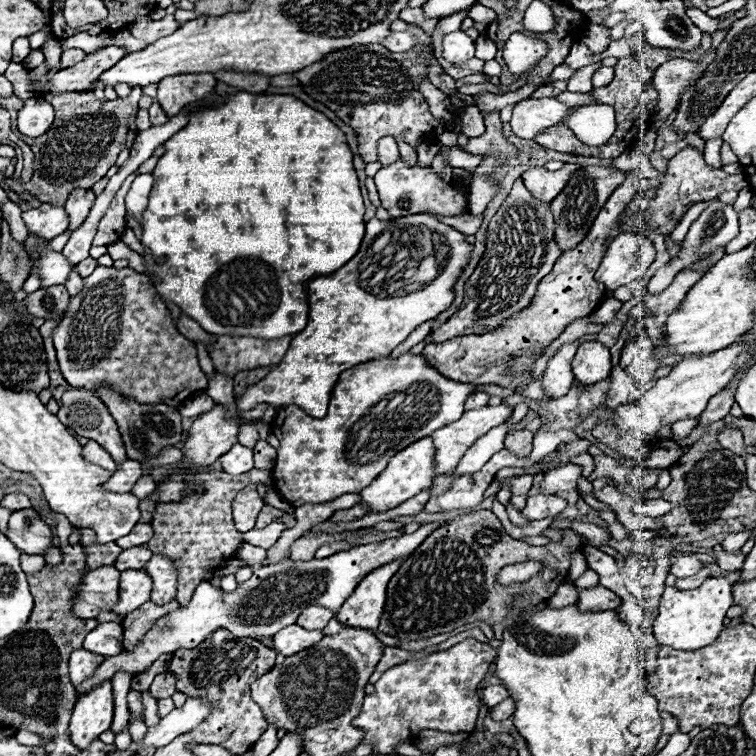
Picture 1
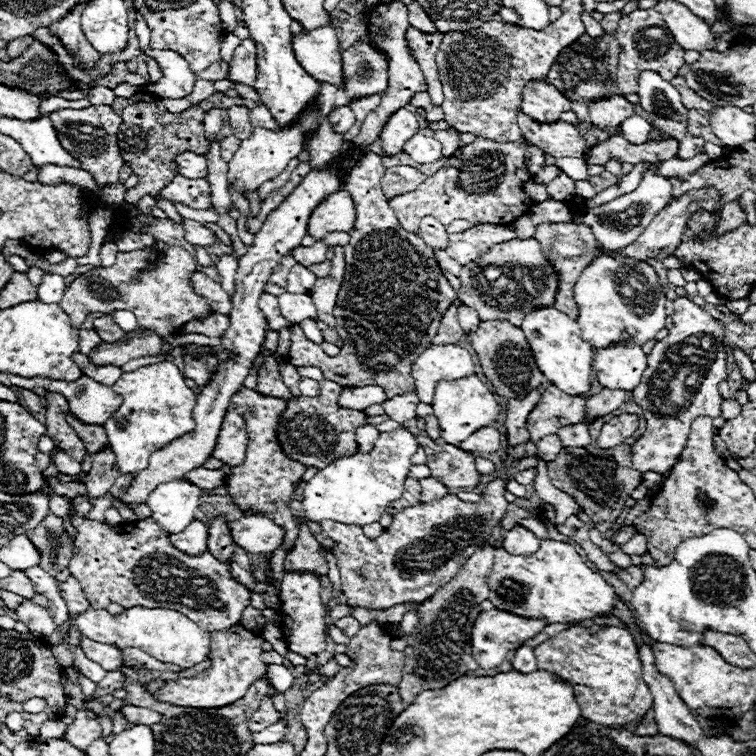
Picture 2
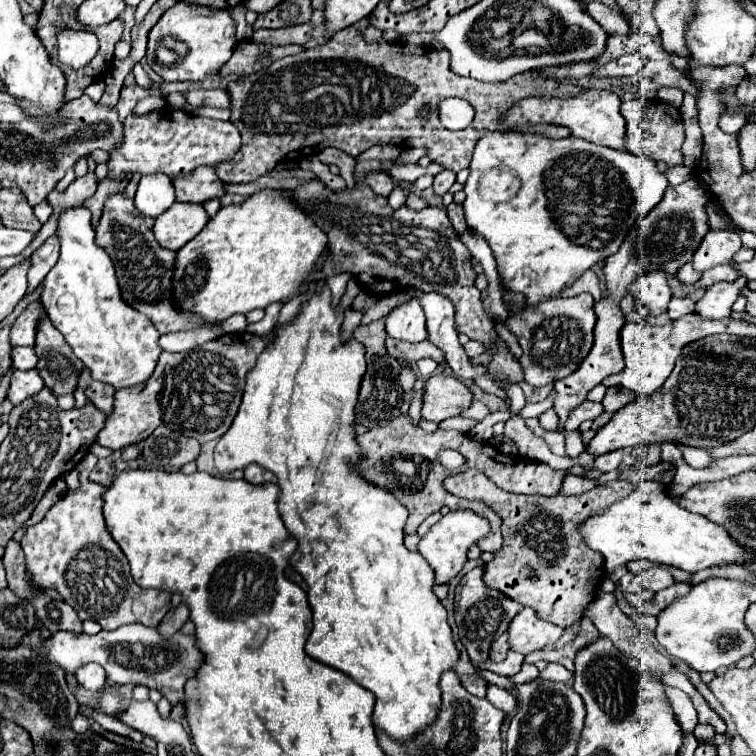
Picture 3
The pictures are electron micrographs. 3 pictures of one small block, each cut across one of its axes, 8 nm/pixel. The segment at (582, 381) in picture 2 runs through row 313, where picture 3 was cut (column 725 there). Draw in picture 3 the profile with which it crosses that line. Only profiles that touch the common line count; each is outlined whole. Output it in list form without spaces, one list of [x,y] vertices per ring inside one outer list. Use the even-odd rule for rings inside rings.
[[[642,480],[630,496],[584,520],[580,524],[580,534],[592,550],[604,556],[604,568],[608,574],[612,574],[618,566],[624,566],[638,558],[658,564],[670,564],[686,572],[704,570],[716,564],[744,564],[752,560],[752,552],[730,540],[728,532],[722,526],[710,522],[702,514],[692,514],[680,508],[668,496],[666,486],[654,480]]]

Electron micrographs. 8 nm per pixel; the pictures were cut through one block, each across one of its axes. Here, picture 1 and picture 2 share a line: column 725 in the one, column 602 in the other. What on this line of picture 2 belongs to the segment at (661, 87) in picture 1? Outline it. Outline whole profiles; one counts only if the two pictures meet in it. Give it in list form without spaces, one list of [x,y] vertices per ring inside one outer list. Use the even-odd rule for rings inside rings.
[[[582,12],[582,20],[584,20],[584,26],[586,26],[586,34],[590,38],[602,38],[604,36],[604,30],[602,30],[600,22],[596,22],[588,12]]]

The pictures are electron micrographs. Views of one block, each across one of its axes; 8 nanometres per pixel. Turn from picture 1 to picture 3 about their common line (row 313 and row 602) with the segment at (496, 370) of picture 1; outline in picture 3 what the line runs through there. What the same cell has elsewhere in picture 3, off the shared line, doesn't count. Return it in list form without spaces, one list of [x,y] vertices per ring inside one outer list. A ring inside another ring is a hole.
[[[464,470],[452,474],[444,480],[448,492],[468,498],[488,502],[496,514],[502,518],[504,544],[496,552],[496,558],[486,564],[484,580],[490,588],[496,588],[538,612],[540,618],[568,628],[582,620],[584,608],[596,598],[596,590],[604,580],[604,558],[600,552],[594,552],[586,546],[584,538],[578,532],[580,522],[588,516],[600,512],[612,502],[628,496],[634,490],[634,484],[628,480],[612,480],[584,492],[580,496],[526,496],[512,494],[496,488],[482,472]]]

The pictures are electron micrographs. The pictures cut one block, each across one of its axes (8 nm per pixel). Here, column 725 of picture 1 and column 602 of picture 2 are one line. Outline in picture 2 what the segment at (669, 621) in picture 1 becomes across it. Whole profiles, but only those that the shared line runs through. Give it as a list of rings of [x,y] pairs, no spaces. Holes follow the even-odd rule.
[[[542,540],[538,552],[532,556],[510,556],[502,548],[496,550],[488,600],[498,610],[558,624],[608,618],[612,616],[618,596],[600,574],[584,564],[574,546],[556,540]]]

